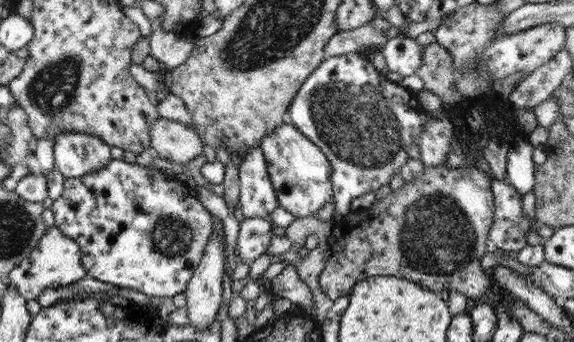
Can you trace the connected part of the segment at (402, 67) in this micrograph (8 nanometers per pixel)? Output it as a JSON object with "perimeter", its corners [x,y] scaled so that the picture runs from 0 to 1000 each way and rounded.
{"perimeter":[[[693,99],[672,117],[662,149],[674,208],[686,211],[702,228],[721,219],[723,205],[732,193],[735,137],[714,108]]]}

